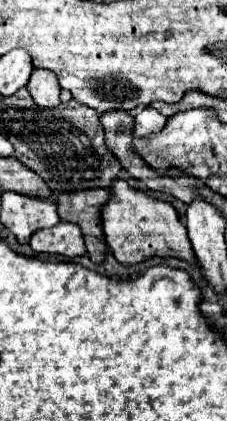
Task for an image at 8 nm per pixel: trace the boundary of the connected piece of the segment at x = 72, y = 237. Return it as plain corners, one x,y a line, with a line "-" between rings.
62,221
50,229
40,229
32,233
30,247
36,253
54,253
64,257
76,257
86,253
80,229
72,223
62,223

